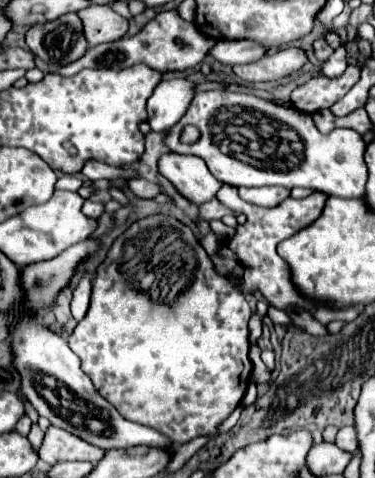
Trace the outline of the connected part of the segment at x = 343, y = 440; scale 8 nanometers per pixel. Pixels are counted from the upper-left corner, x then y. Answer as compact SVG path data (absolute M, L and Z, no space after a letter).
M345 426L337 432L337 440L335 444L341 448L341 450L347 450L347 452L355 452L355 428L353 426Z

